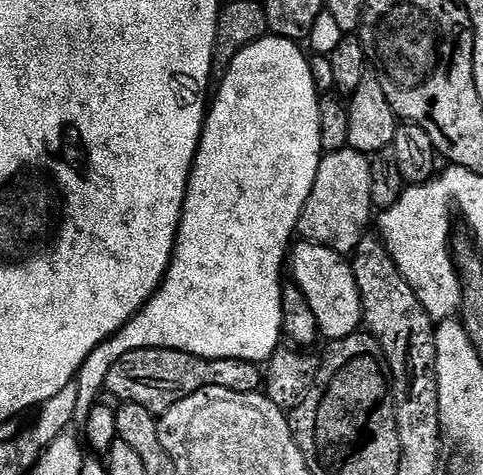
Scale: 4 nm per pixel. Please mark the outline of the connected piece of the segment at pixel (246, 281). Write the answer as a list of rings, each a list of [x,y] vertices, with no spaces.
[[[266,36],[266,37],[264,37],[264,38],[258,38],[258,39],[257,39],[257,41],[256,41],[256,42],[253,42],[253,43],[251,43],[251,44],[250,44],[250,45],[249,45],[249,46],[248,46],[248,47],[247,47],[247,48],[243,48],[243,49],[242,49],[242,50],[240,50],[240,51],[239,51],[239,53],[237,53],[237,55],[236,55],[236,56],[235,56],[235,60],[234,60],[234,61],[233,61],[233,62],[232,62],[232,63],[231,63],[231,65],[229,65],[229,68],[228,68],[228,70],[226,70],[226,71],[224,71],[224,74],[223,74],[223,77],[222,77],[222,78],[225,78],[225,79],[223,79],[223,80],[222,80],[222,82],[221,82],[221,87],[219,87],[219,88],[218,88],[218,90],[217,90],[217,95],[215,95],[215,94],[216,94],[216,90],[215,90],[215,93],[214,93],[214,94],[213,94],[213,95],[212,95],[212,98],[211,98],[211,101],[210,101],[210,102],[209,102],[209,103],[208,103],[208,106],[207,106],[207,113],[206,113],[206,115],[205,115],[205,126],[204,126],[204,127],[203,127],[203,129],[201,129],[201,139],[200,139],[200,140],[199,140],[199,144],[198,144],[198,145],[197,145],[197,155],[196,155],[196,156],[195,156],[195,160],[194,160],[194,161],[193,161],[193,167],[192,167],[192,168],[191,168],[191,172],[190,172],[190,173],[189,173],[189,183],[188,183],[188,184],[187,184],[187,192],[186,192],[186,193],[185,193],[185,199],[184,199],[184,200],[183,200],[183,208],[182,208],[182,209],[181,209],[181,223],[180,223],[180,224],[179,224],[179,228],[178,228],[178,229],[177,229],[177,245],[176,245],[176,246],[174,246],[174,247],[173,247],[173,259],[171,259],[171,261],[170,261],[170,262],[169,262],[169,267],[168,267],[168,268],[167,268],[167,272],[166,272],[166,273],[165,273],[165,279],[164,279],[164,280],[162,280],[162,281],[161,281],[161,287],[160,287],[160,288],[159,288],[159,289],[157,289],[157,291],[156,291],[156,292],[154,292],[154,293],[153,293],[153,294],[152,294],[152,295],[151,295],[151,296],[150,296],[150,297],[149,297],[149,299],[148,299],[148,300],[147,300],[147,304],[146,304],[146,305],[145,305],[145,307],[144,307],[144,308],[143,308],[143,309],[142,309],[142,310],[140,310],[140,312],[138,312],[138,314],[137,314],[137,315],[135,315],[135,317],[133,317],[133,319],[131,319],[131,321],[129,321],[129,323],[128,323],[128,324],[126,324],[126,325],[125,325],[125,326],[124,326],[124,327],[123,327],[123,328],[119,328],[119,332],[115,332],[115,333],[114,333],[114,334],[113,334],[113,335],[112,335],[112,336],[111,336],[111,337],[109,337],[109,338],[108,338],[108,340],[106,340],[106,342],[104,342],[104,343],[103,343],[103,344],[99,344],[99,345],[98,345],[98,346],[97,346],[97,347],[96,347],[96,348],[94,348],[94,349],[93,349],[93,350],[92,350],[92,351],[91,351],[91,353],[90,353],[90,354],[89,354],[89,355],[88,355],[88,356],[87,356],[87,360],[86,360],[86,361],[85,361],[85,363],[83,363],[83,364],[82,364],[82,366],[81,366],[81,370],[80,370],[80,371],[79,371],[79,373],[77,373],[77,377],[76,377],[76,380],[77,380],[77,382],[78,382],[78,386],[79,386],[79,400],[78,400],[78,407],[77,407],[77,408],[75,408],[75,414],[74,414],[74,418],[73,418],[73,421],[74,421],[74,423],[77,423],[77,424],[80,424],[80,422],[85,422],[85,438],[86,438],[86,439],[85,439],[85,438],[84,438],[84,441],[85,441],[85,442],[86,442],[86,443],[87,443],[87,446],[88,446],[88,442],[87,442],[87,441],[89,441],[89,446],[90,446],[90,448],[91,448],[91,449],[93,449],[93,450],[101,450],[101,452],[107,452],[107,451],[108,451],[108,450],[109,450],[109,449],[110,449],[110,448],[111,448],[111,444],[112,444],[112,443],[113,443],[113,442],[115,442],[115,441],[118,441],[118,436],[117,436],[117,412],[116,412],[116,409],[114,409],[114,407],[113,407],[113,406],[112,406],[112,405],[111,405],[111,406],[110,406],[110,407],[109,407],[109,406],[93,406],[93,405],[95,405],[95,404],[96,404],[96,402],[97,402],[97,397],[99,397],[99,396],[100,396],[100,394],[103,394],[103,383],[104,383],[104,381],[105,381],[105,377],[106,377],[106,376],[107,376],[107,372],[111,372],[111,367],[112,367],[112,365],[114,365],[114,364],[115,364],[115,363],[117,363],[117,361],[118,361],[118,360],[123,360],[123,356],[124,356],[124,355],[125,355],[125,354],[126,354],[126,353],[127,353],[127,352],[131,352],[131,351],[132,351],[132,350],[150,350],[150,349],[151,349],[151,348],[159,348],[159,349],[160,349],[160,350],[178,350],[178,351],[179,351],[179,352],[187,352],[187,353],[188,353],[188,354],[194,354],[194,355],[195,355],[195,356],[199,356],[199,357],[200,357],[200,358],[238,358],[238,359],[239,359],[239,360],[247,360],[247,361],[248,361],[248,362],[256,362],[256,363],[258,363],[258,364],[265,364],[265,363],[268,363],[268,360],[269,360],[269,357],[270,357],[270,356],[272,356],[272,355],[273,355],[273,353],[275,353],[275,351],[276,351],[276,350],[277,350],[277,348],[278,348],[278,346],[280,346],[280,345],[282,345],[282,342],[283,342],[283,331],[282,331],[282,328],[281,328],[281,325],[282,325],[282,324],[283,324],[283,308],[282,308],[282,307],[281,307],[281,288],[282,288],[282,285],[283,285],[283,279],[281,279],[281,265],[283,265],[283,264],[284,264],[284,262],[285,262],[285,265],[286,265],[286,262],[287,262],[287,255],[288,255],[288,254],[289,254],[289,253],[290,253],[290,250],[291,250],[291,243],[292,243],[292,242],[293,242],[293,241],[294,241],[294,238],[295,238],[295,235],[296,235],[296,234],[297,234],[297,221],[298,221],[298,220],[299,220],[299,216],[300,216],[300,215],[301,215],[301,213],[302,213],[302,212],[303,212],[303,204],[307,204],[307,196],[311,196],[311,184],[315,184],[315,172],[319,172],[319,164],[320,164],[320,163],[321,163],[321,160],[322,160],[322,157],[323,157],[323,151],[322,151],[322,149],[321,149],[321,141],[320,141],[320,140],[319,140],[319,91],[318,91],[318,90],[317,90],[317,89],[316,89],[316,88],[315,88],[315,80],[311,80],[311,68],[310,68],[310,67],[309,67],[309,58],[308,58],[308,57],[307,57],[307,54],[306,54],[306,51],[305,51],[305,50],[304,50],[304,52],[305,52],[305,54],[304,54],[304,52],[303,52],[303,51],[301,51],[301,50],[300,50],[300,49],[301,49],[301,48],[302,48],[302,47],[301,47],[301,46],[300,46],[300,45],[298,45],[298,43],[295,43],[295,42],[293,42],[293,41],[291,41],[291,40],[290,40],[290,39],[289,39],[289,38],[278,38],[278,37],[276,37],[276,36]]]

